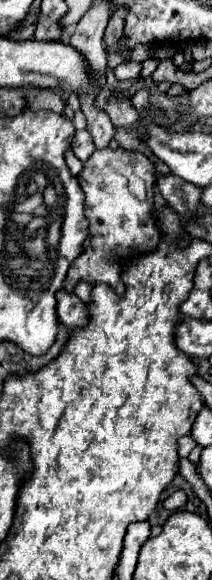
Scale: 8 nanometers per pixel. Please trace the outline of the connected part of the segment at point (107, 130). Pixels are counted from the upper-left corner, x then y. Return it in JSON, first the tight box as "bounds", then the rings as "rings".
{"bounds":[80,96,114,148],"rings":[[[80,96],[80,102],[82,102],[82,112],[86,114],[86,120],[88,120],[86,130],[92,134],[96,148],[108,146],[108,142],[114,136],[114,126],[110,122],[110,116],[102,110],[94,110],[92,98],[88,98],[88,96]]]}

